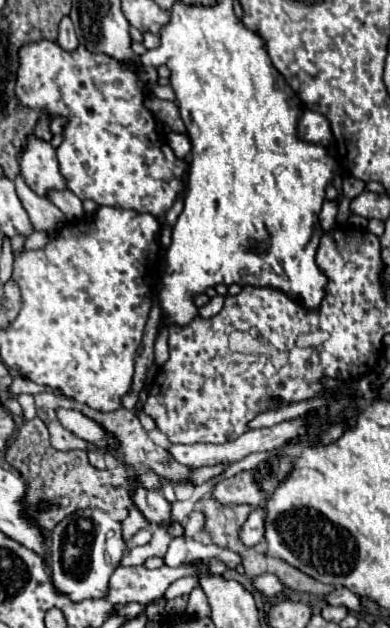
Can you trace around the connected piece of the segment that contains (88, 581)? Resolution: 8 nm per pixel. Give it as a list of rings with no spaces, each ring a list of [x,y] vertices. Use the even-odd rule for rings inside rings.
[[[100,509],[74,511],[62,519],[50,535],[50,555],[52,555],[52,581],[56,589],[68,595],[72,601],[104,597],[108,589],[108,579],[118,567],[126,543],[122,541],[120,523]]]

